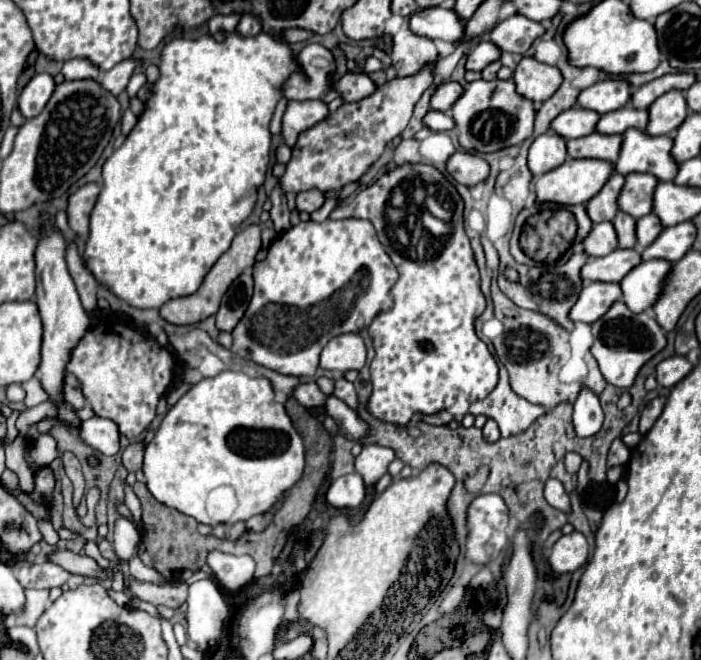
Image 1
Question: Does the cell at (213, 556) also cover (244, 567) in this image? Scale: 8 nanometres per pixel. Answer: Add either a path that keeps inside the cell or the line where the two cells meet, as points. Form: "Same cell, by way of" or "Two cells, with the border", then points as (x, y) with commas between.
Same cell, by way of (229, 559)

